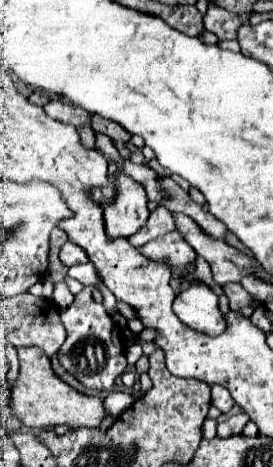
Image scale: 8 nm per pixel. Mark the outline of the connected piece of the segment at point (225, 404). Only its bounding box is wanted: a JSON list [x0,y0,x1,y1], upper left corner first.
[211,385,235,413]

